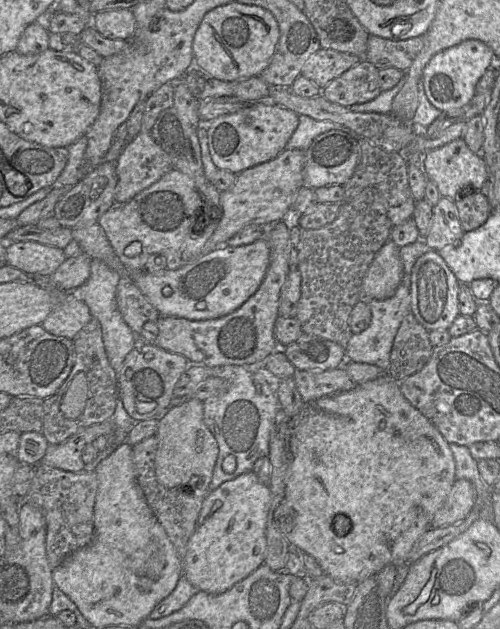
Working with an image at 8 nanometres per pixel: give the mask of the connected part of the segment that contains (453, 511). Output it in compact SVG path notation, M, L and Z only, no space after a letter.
M466 479L456 480L442 507L435 513L431 527L457 524L470 514L477 504L477 493L473 484Z

